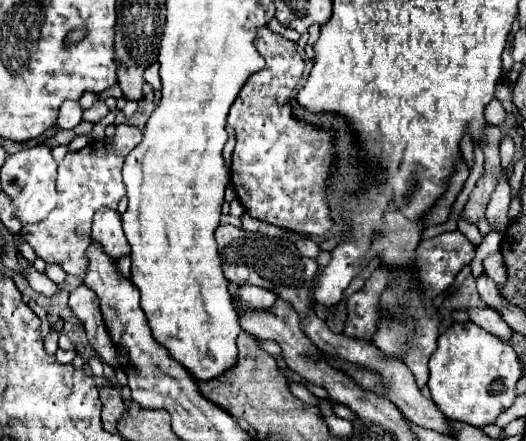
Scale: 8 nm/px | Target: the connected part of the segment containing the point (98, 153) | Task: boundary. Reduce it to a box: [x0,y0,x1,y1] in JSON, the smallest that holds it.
[22,124,142,276]

